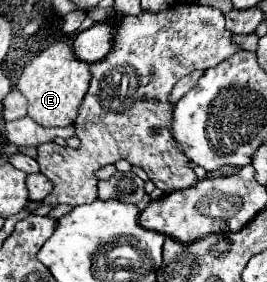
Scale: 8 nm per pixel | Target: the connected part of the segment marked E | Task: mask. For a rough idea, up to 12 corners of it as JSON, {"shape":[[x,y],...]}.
{"shape":[[56,41],[18,89],[38,125],[66,127],[88,93],[90,65]]}

